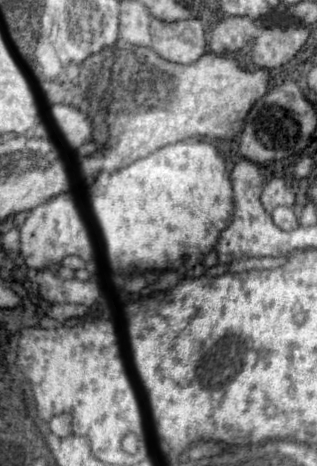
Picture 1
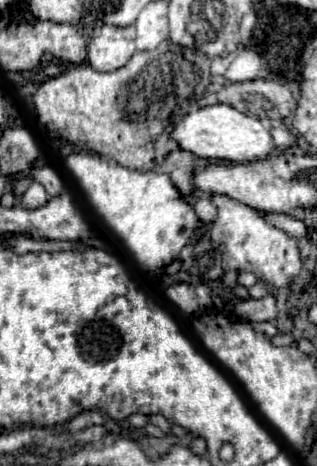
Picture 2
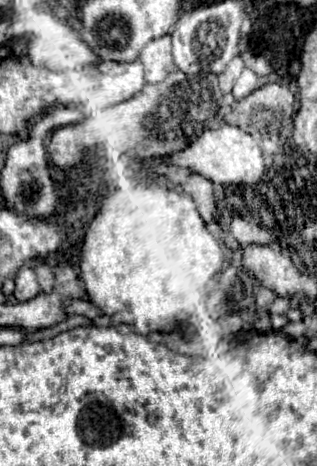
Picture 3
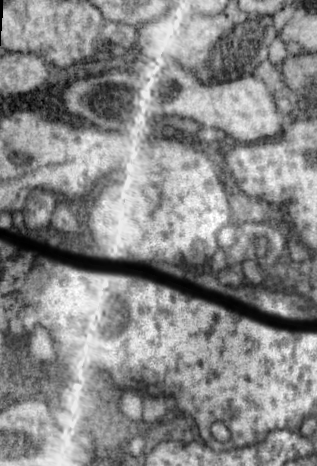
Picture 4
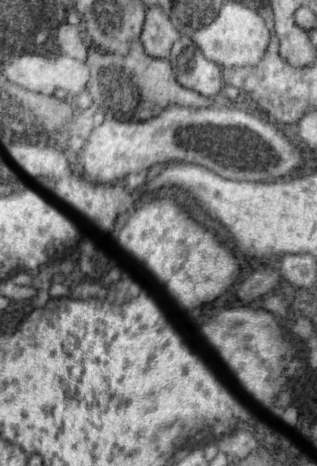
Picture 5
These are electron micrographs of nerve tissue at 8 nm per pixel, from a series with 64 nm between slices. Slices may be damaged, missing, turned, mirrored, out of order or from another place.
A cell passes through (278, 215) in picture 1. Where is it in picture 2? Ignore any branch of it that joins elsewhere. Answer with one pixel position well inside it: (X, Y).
(36, 197)

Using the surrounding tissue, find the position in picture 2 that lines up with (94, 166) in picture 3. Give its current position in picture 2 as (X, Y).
(71, 125)

